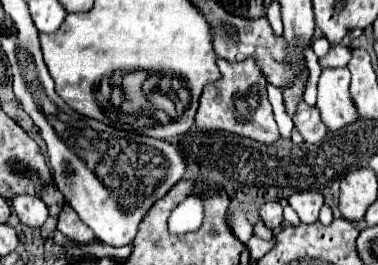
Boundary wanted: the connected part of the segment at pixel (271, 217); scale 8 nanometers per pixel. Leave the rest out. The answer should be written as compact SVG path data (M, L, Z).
M279 202L263 204L259 214L261 214L261 220L265 222L265 226L269 226L269 228L277 228L283 222L283 208Z

